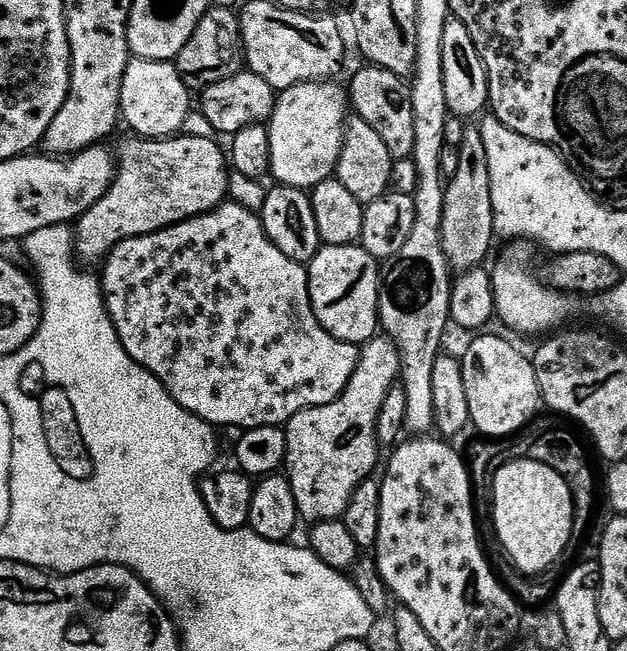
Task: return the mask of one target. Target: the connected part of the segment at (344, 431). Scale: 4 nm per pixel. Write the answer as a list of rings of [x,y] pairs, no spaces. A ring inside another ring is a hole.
[[[373,338],[367,344],[360,348],[360,363],[356,365],[354,374],[350,378],[350,382],[344,388],[344,393],[338,397],[338,406],[329,406],[323,404],[317,408],[307,408],[298,414],[294,414],[294,418],[290,418],[286,425],[288,438],[318,438],[312,444],[306,444],[308,448],[318,448],[318,500],[326,502],[326,510],[322,504],[322,510],[312,508],[314,504],[302,504],[300,512],[300,520],[306,522],[319,522],[322,520],[339,520],[344,515],[344,511],[348,508],[348,503],[352,497],[352,491],[360,485],[364,480],[369,479],[373,475],[372,472],[376,468],[376,448],[378,449],[378,441],[376,439],[376,423],[378,422],[378,414],[386,408],[388,403],[388,395],[392,392],[392,387],[397,387],[398,381],[402,376],[402,365],[400,363],[400,350],[387,338]]]

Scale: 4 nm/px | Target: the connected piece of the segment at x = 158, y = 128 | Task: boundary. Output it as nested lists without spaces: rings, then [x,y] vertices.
[[[132,58],[120,91],[123,123],[133,128],[140,138],[171,138],[181,131],[190,111],[190,90],[182,82],[175,63],[163,60]]]

